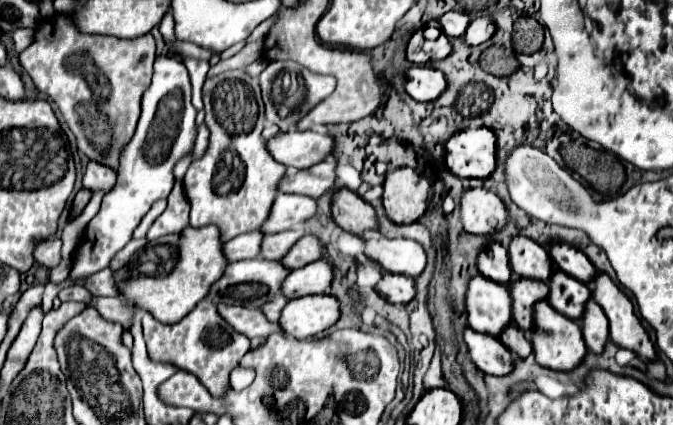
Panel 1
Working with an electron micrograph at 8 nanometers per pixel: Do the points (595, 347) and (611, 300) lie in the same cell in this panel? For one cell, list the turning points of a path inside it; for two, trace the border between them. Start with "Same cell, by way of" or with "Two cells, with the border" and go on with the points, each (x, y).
Two cells, with the border (591, 298), (594, 298), (599, 304), (601, 304), (602, 309), (606, 314), (606, 317), (608, 317), (608, 321), (610, 324), (611, 342)

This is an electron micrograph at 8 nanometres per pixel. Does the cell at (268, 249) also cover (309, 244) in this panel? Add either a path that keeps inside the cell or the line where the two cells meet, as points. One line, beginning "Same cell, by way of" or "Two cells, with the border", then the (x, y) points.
Two cells, with the border (282, 260), (283, 258), (285, 258), (287, 254), (289, 254), (290, 249), (294, 247), (294, 245), (307, 232)

